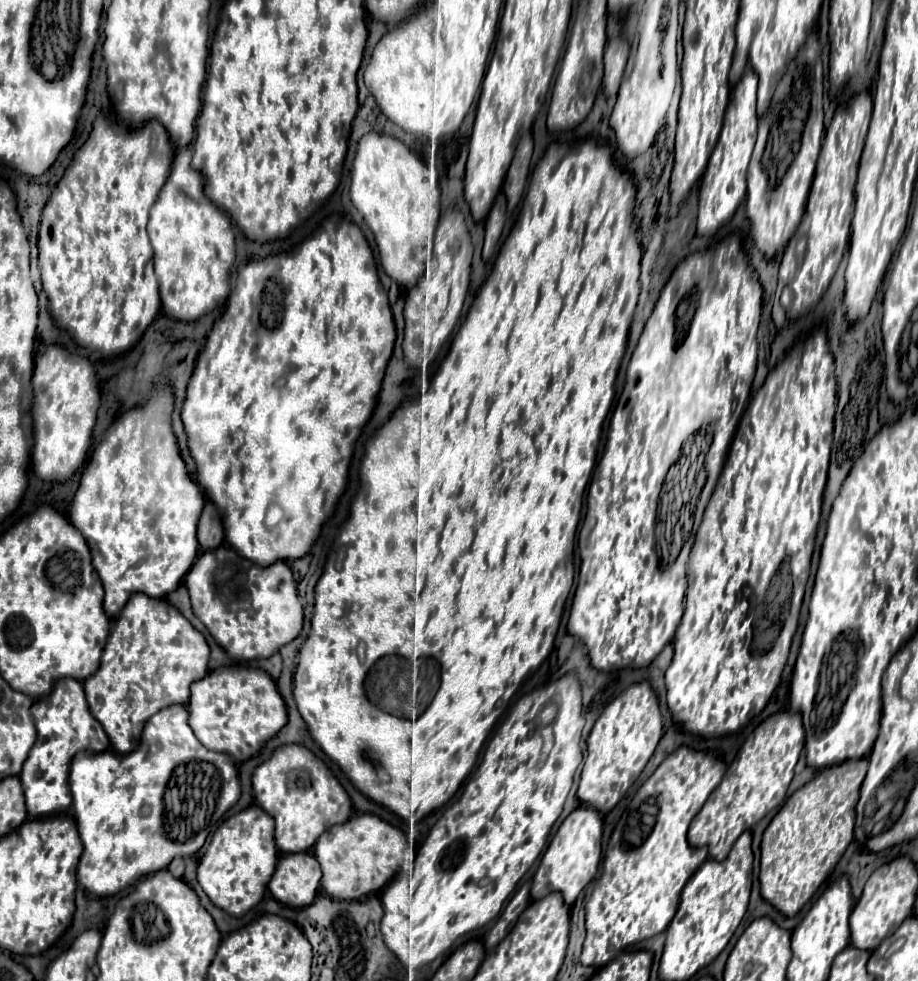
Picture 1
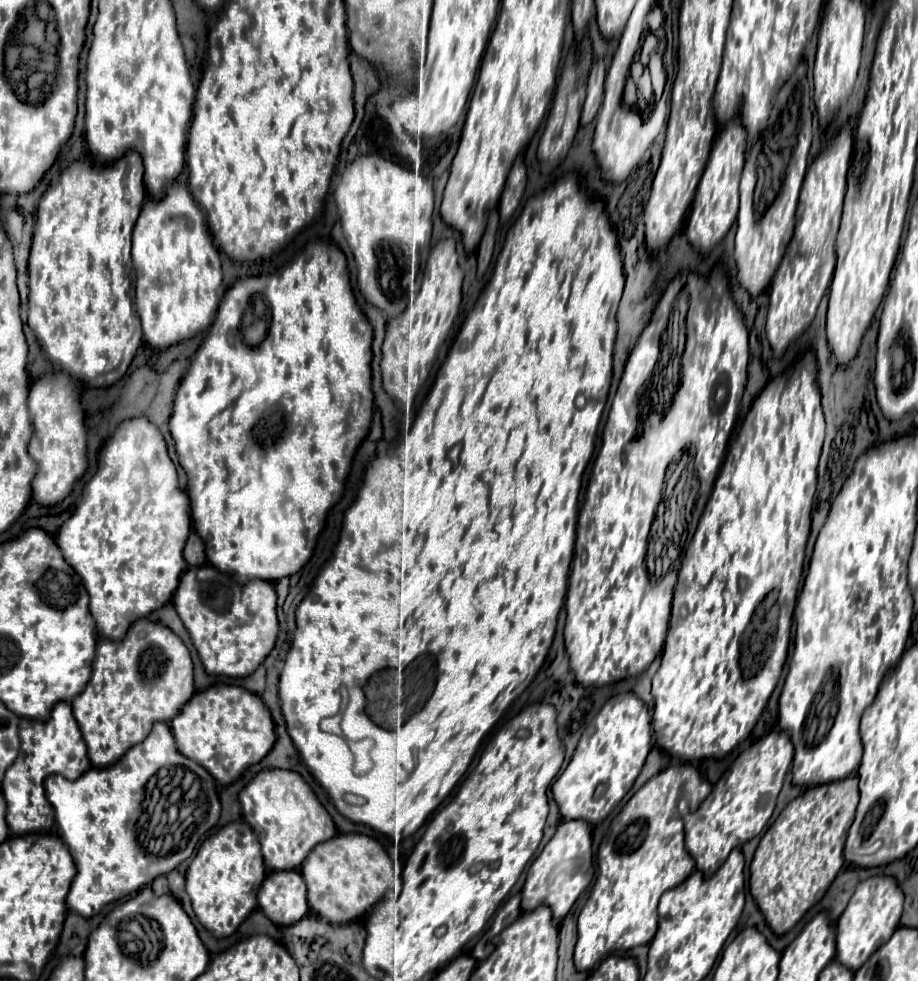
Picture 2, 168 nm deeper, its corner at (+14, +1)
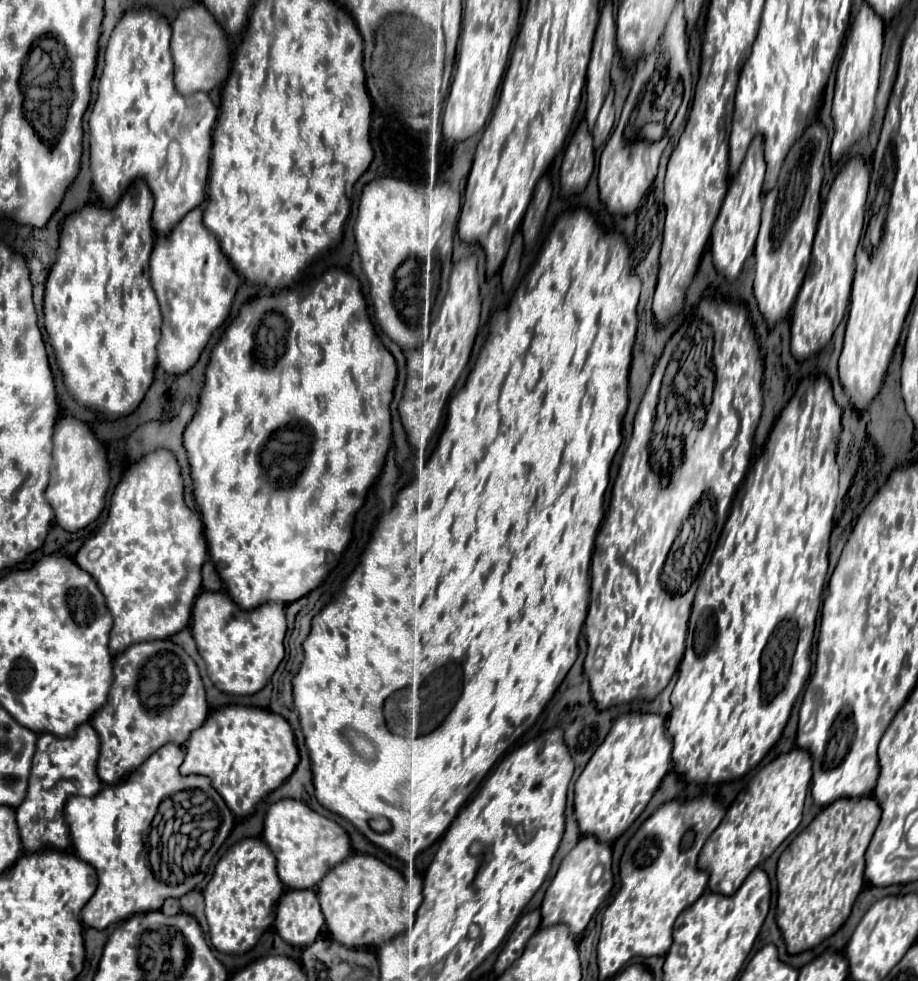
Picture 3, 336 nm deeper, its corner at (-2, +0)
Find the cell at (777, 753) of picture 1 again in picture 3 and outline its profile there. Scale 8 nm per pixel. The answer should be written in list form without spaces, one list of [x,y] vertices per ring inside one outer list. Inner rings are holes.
[[[792,749],[790,753],[776,757],[750,779],[700,853],[698,867],[708,873],[708,889],[712,893],[734,895],[748,873],[762,865],[784,843],[784,839],[796,831],[802,821],[810,779],[812,759],[802,749]]]

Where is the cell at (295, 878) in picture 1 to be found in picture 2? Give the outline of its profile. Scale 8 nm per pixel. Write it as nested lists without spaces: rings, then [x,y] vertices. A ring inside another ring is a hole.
[[[272,870],[266,874],[258,904],[274,924],[294,924],[306,912],[306,884],[298,870]]]

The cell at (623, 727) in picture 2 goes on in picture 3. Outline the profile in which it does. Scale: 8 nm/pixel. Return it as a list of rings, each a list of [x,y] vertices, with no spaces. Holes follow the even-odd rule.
[[[628,713],[616,719],[596,755],[574,787],[574,815],[582,835],[594,835],[602,843],[614,843],[646,809],[672,763],[672,741],[666,735],[666,719],[654,713]]]

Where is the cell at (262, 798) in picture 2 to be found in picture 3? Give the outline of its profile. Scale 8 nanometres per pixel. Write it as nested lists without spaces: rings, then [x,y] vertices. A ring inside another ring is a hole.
[[[282,799],[268,807],[262,837],[276,857],[280,881],[290,891],[316,889],[320,879],[324,879],[332,867],[340,865],[346,857],[352,855],[350,839],[338,823],[314,813],[308,805],[294,799]]]

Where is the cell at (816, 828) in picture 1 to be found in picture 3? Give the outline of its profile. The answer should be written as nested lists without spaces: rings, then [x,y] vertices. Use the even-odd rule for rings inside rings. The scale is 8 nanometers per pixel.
[[[872,797],[838,799],[826,809],[822,809],[822,813],[782,853],[778,861],[778,873],[776,873],[776,879],[778,879],[776,923],[782,931],[782,937],[786,941],[790,955],[798,955],[812,947],[818,947],[824,939],[832,937],[850,917],[852,905],[864,887],[864,853],[878,827],[880,813],[882,811],[876,799]]]

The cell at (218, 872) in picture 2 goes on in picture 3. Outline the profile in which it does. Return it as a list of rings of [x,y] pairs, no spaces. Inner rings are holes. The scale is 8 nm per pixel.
[[[242,839],[216,865],[212,881],[204,889],[206,919],[210,941],[220,953],[244,955],[250,951],[262,933],[272,927],[276,905],[284,885],[276,879],[276,859],[262,839]]]

